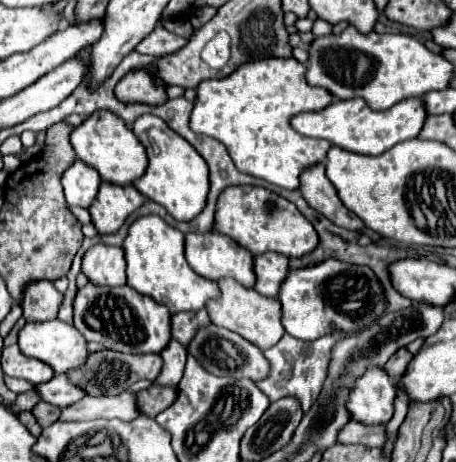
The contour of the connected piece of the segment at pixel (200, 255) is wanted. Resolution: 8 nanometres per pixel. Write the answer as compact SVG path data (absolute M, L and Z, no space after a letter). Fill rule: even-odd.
M206 232L206 234L186 234L186 260L190 268L208 278L208 280L222 280L222 278L232 278L240 282L246 288L254 288L256 284L256 274L254 274L254 258L244 252L242 246L234 244L228 236L222 236L218 232Z

